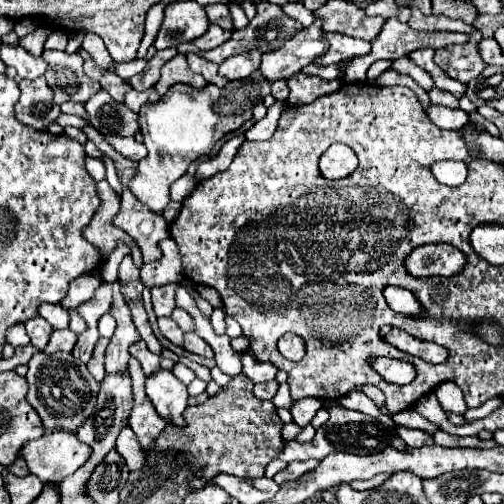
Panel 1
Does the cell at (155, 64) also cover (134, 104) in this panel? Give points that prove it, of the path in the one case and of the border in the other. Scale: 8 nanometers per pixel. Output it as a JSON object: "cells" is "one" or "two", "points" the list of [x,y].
{"cells":"two","points":[[131,88],[135,89],[136,91],[147,91],[148,89],[154,88]]}

